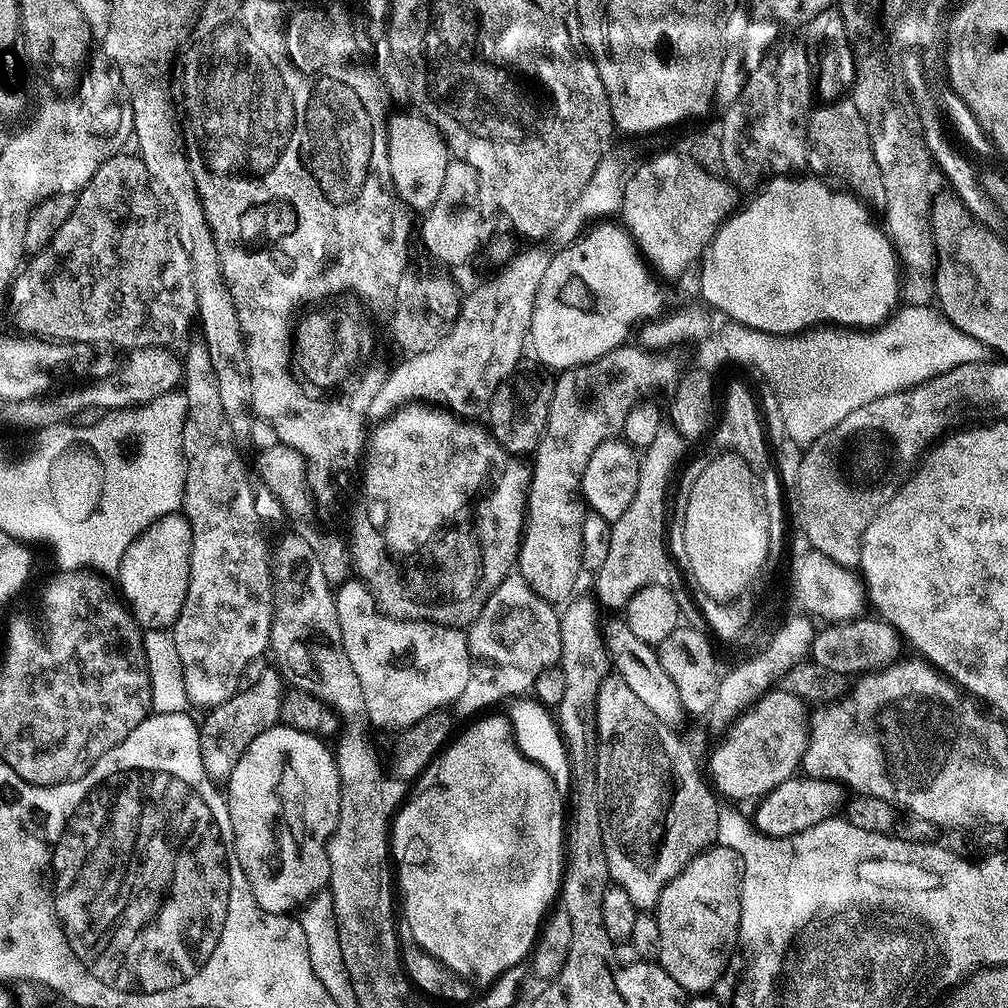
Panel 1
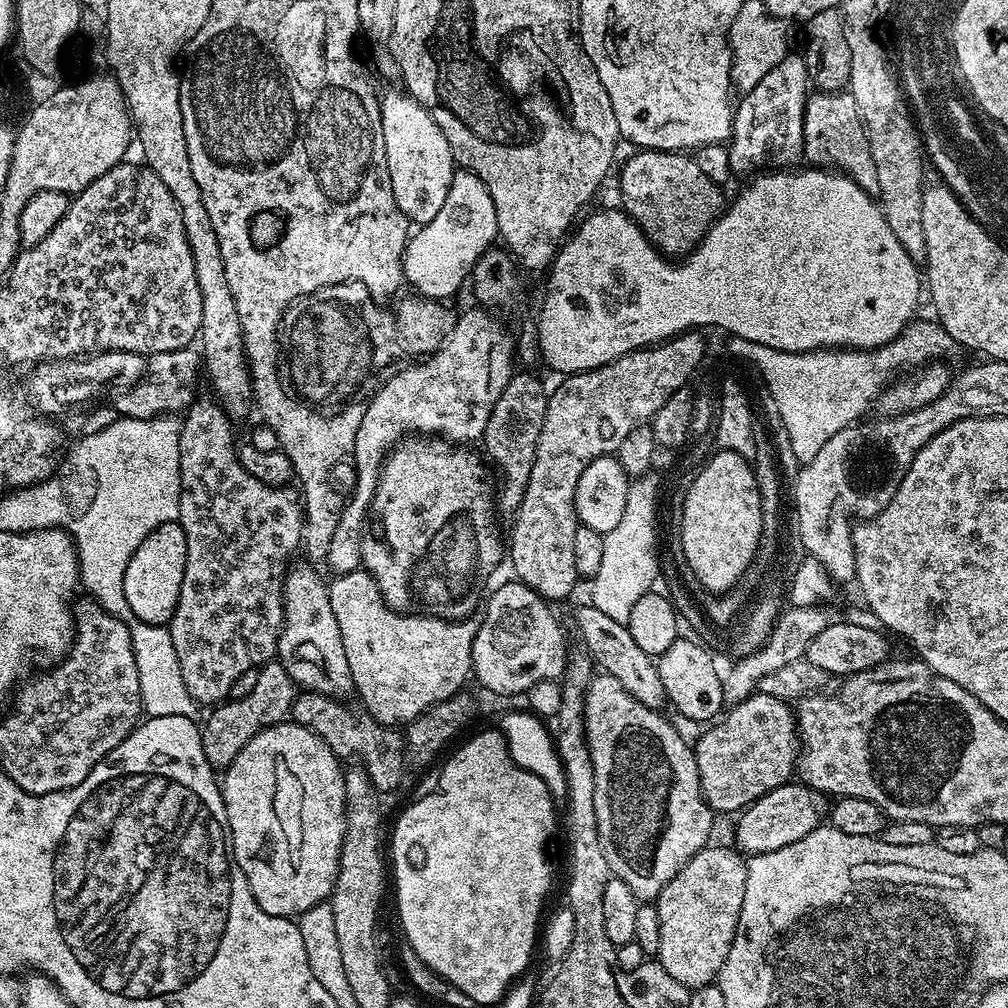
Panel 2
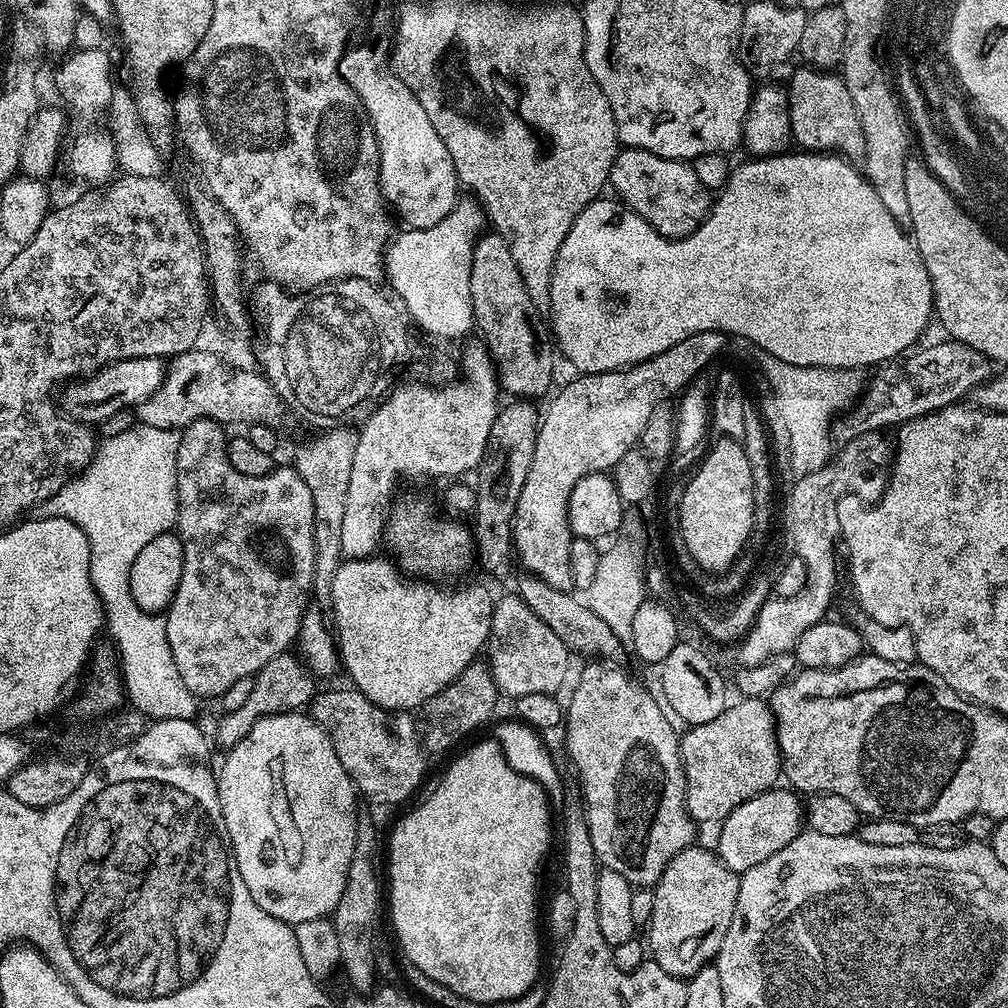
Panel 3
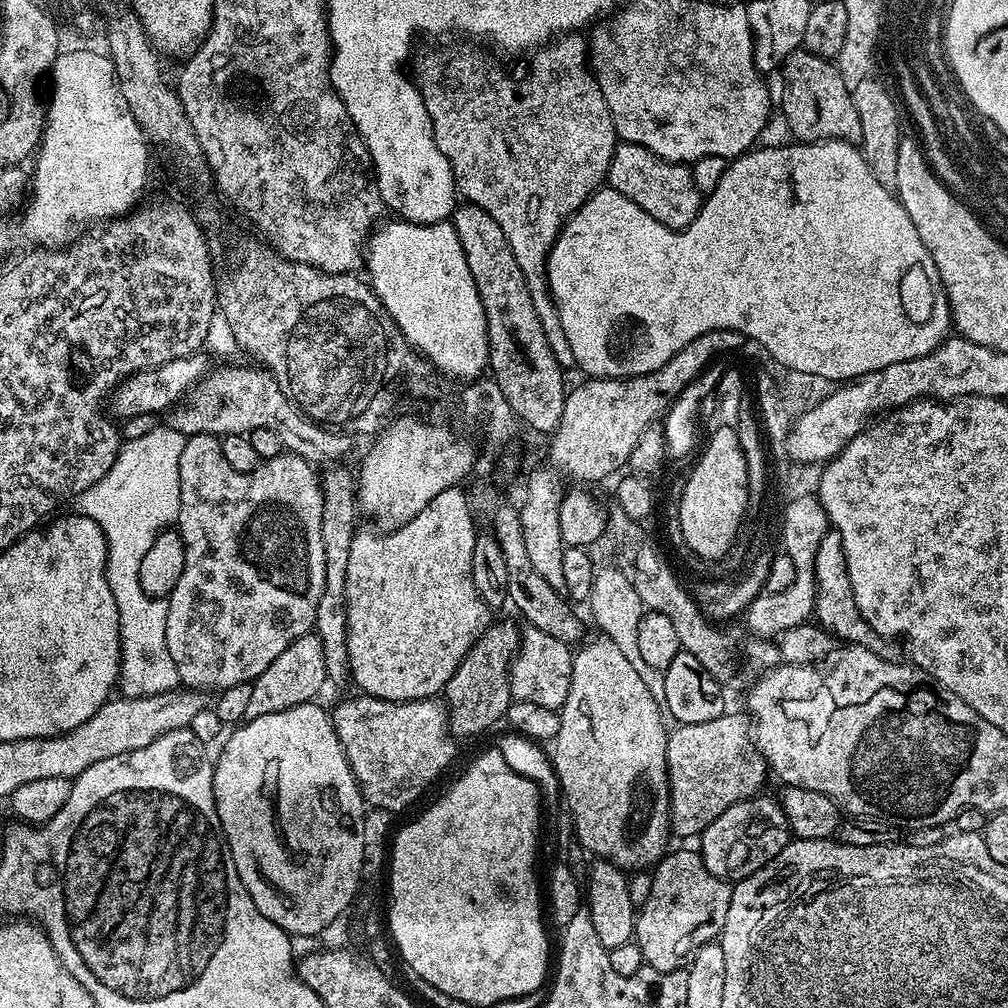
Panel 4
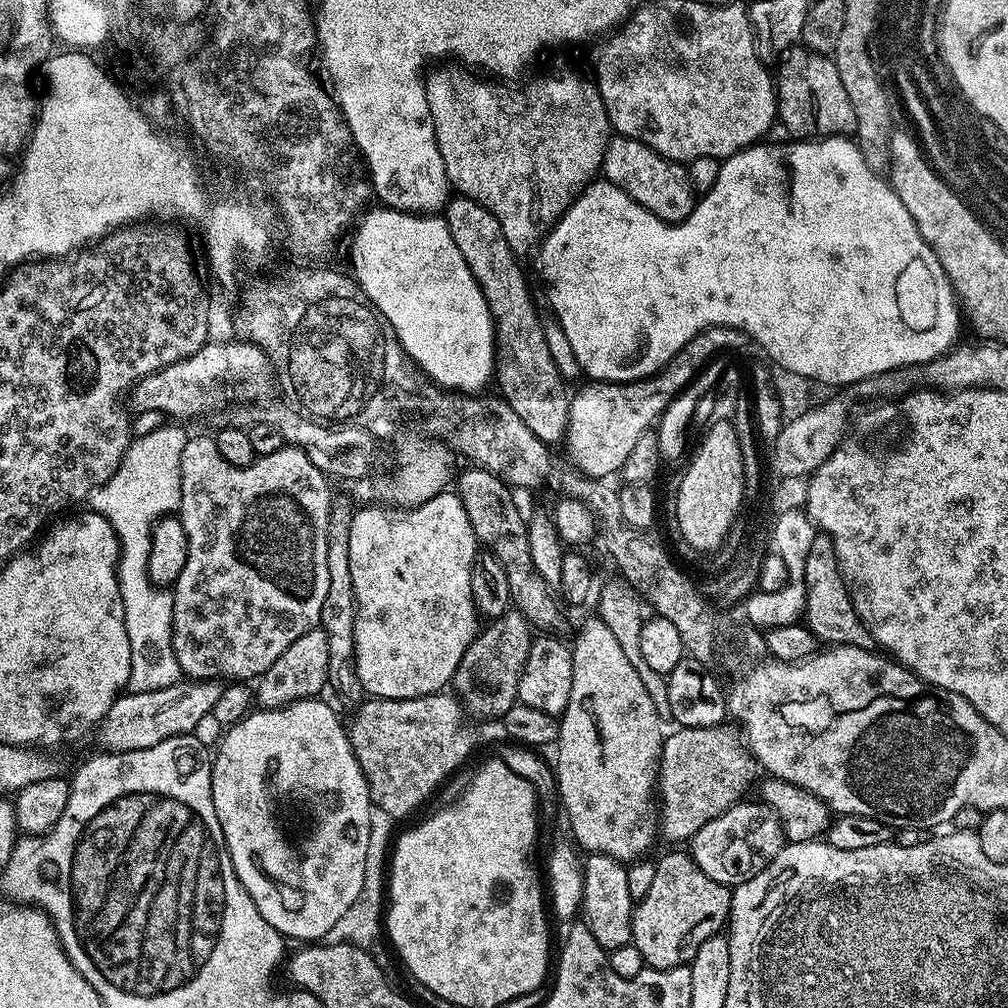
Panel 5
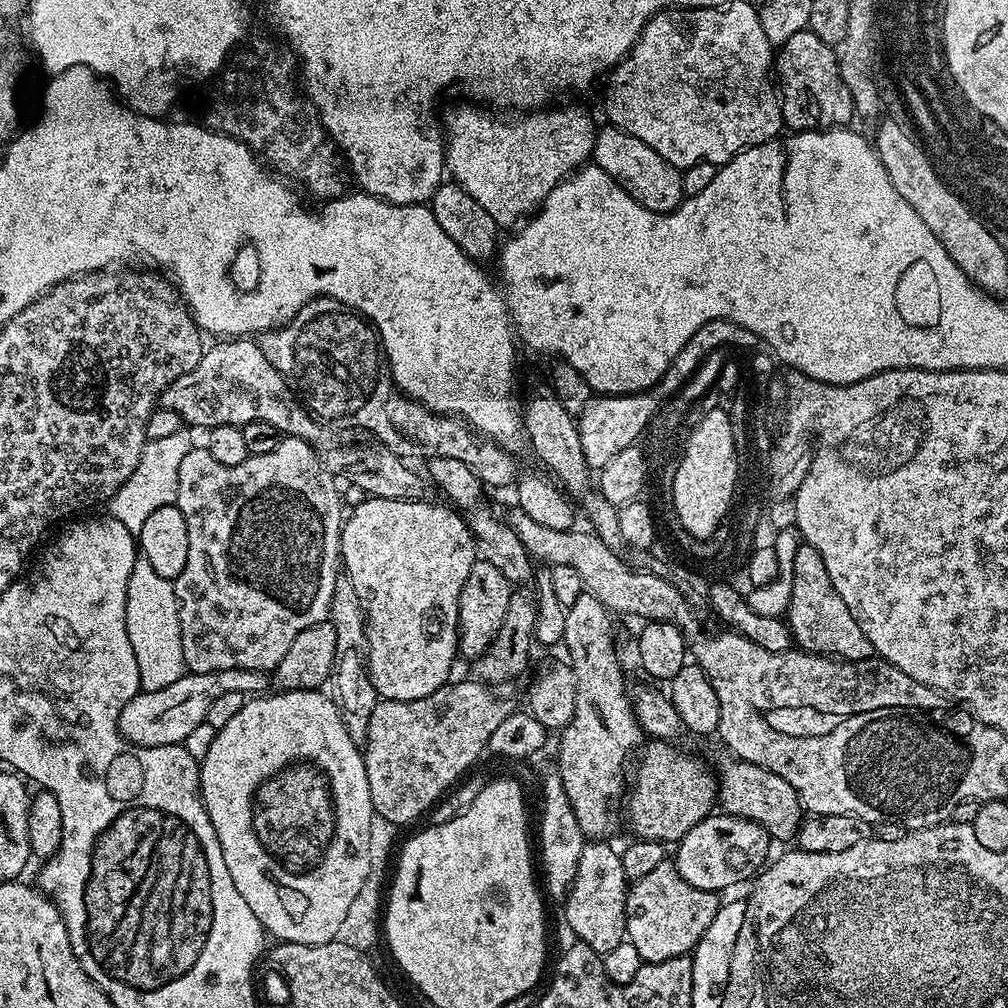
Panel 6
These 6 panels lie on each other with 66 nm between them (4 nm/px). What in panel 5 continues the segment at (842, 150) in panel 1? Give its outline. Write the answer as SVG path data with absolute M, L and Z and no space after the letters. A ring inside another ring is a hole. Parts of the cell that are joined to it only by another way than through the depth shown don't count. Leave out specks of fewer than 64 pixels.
M793 46L786 49L778 58L774 68L774 83L776 85L776 110L779 123L789 132L789 137L796 140L823 138L826 136L851 137L856 130L854 106L850 106L850 98L842 86L842 74L838 74L838 66L831 55L823 52L811 52L803 46Z

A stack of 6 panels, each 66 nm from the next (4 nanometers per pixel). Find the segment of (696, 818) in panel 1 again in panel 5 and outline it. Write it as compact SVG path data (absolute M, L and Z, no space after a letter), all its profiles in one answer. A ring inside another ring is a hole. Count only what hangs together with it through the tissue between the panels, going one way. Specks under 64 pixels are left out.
M592 614L581 622L576 632L576 641L571 641L570 647L570 702L563 716L559 717L560 729L554 741L554 771L559 807L564 816L568 815L568 828L573 836L571 839L585 853L601 852L615 860L631 862L643 857L652 839L658 836L658 820L654 815L654 787L658 782L660 751L666 732L660 729L660 715L650 694L646 694L646 686L642 686L642 678L638 678L622 646L618 646L618 638L614 638L610 626L606 626L599 615Z

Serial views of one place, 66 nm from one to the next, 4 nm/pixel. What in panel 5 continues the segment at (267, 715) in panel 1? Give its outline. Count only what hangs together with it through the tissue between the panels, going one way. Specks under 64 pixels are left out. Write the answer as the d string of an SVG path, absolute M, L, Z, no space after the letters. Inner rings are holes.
M311 628L302 638L290 642L274 666L266 670L255 681L254 700L261 709L285 708L296 700L311 700L321 695L320 691L328 688L328 667L330 666L330 645L326 642L324 629Z

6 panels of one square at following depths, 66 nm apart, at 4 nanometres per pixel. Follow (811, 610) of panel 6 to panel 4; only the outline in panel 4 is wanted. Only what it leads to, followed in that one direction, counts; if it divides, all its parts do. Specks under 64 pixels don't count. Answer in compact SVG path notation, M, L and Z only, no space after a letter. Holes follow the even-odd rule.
M836 531L825 532L822 542L818 542L818 554L814 558L814 566L816 567L815 623L845 645L865 648L878 654L878 658L883 660L899 661L902 656L901 645L887 636L878 634L878 630L874 630L874 626L870 626L870 622L862 618L862 610L858 610L858 602L854 602L854 590L850 586L850 574L846 566L846 554L842 550L842 538Z

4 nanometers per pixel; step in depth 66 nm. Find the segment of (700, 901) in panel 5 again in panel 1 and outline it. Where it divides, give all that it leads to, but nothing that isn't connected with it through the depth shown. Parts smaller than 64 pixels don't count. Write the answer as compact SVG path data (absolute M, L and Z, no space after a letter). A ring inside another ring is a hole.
M723 846L705 848L665 886L654 909L658 930L662 933L659 965L688 994L708 994L728 968L732 951L740 940L740 887L744 881L744 863L734 850Z

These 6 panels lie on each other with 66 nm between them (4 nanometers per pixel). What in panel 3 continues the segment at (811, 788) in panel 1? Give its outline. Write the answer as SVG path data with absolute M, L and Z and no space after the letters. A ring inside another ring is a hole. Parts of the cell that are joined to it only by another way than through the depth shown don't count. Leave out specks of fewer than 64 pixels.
M777 786L742 802L724 817L719 825L720 837L716 840L714 851L730 871L743 874L766 862L766 858L778 854L782 846L790 846L790 842L794 842L794 838L800 835L806 824L801 797L795 791L783 787Z

